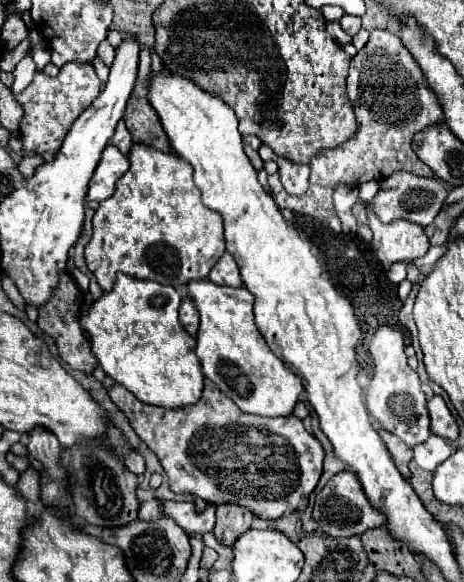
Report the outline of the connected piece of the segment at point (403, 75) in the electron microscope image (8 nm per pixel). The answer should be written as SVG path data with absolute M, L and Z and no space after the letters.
M374 30L370 34L368 44L350 62L348 98L354 104L358 120L356 136L338 148L318 152L318 156L310 160L312 184L330 188L338 184L360 186L368 180L382 180L398 170L432 176L430 168L414 156L412 136L432 124L444 124L444 112L434 92L430 92L420 66L396 34L388 30Z

